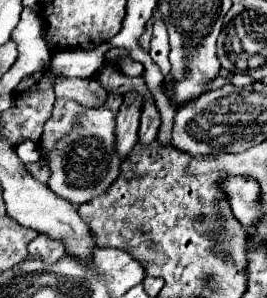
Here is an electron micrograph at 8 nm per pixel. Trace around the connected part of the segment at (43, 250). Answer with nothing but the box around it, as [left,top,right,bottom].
[28,234,64,262]

